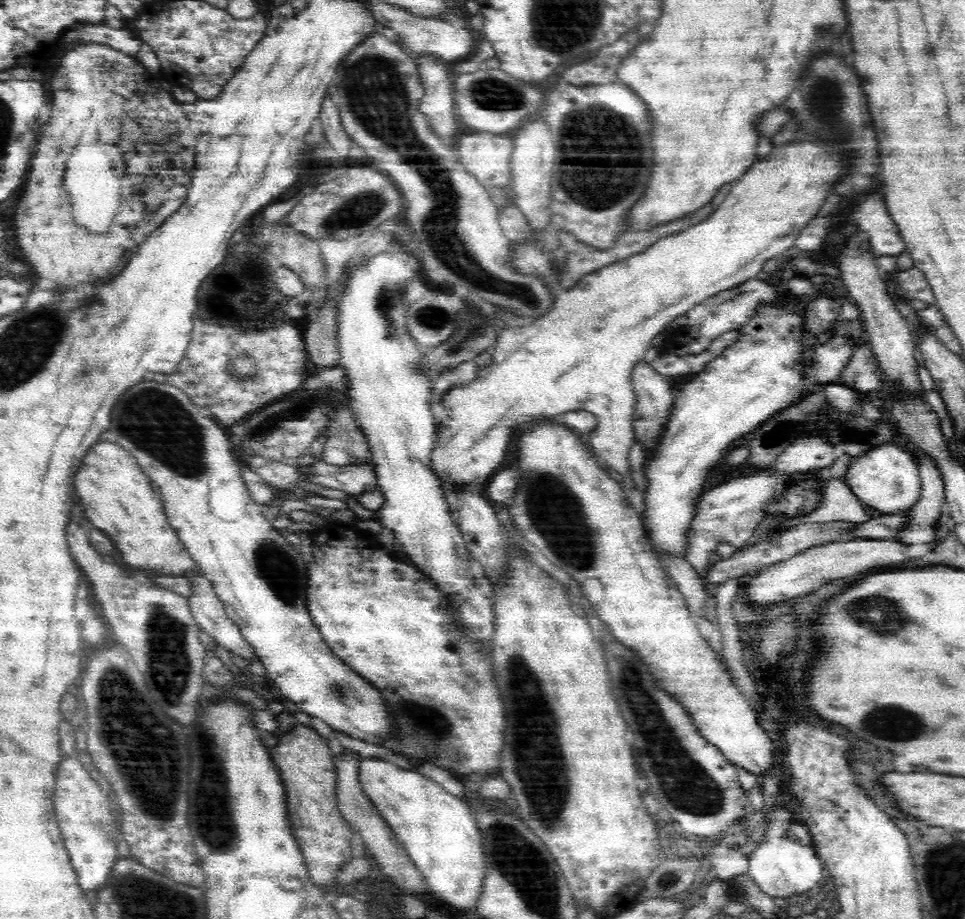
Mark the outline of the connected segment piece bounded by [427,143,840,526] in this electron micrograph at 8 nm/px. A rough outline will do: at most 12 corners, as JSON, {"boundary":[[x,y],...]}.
{"boundary":[[786,144],[714,212],[501,328],[442,396],[429,472],[484,486],[583,410],[644,522],[631,374],[796,244],[840,160]]}

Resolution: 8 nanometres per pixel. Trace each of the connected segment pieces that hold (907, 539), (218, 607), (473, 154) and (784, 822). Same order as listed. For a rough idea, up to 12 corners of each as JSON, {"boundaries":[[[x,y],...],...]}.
{"boundaries":[[[913,454],[922,486],[905,512],[909,524],[894,540],[926,544],[946,503],[935,462]],[[196,571],[189,609],[202,632],[244,659],[257,657],[228,618],[212,583]],[[514,131],[466,134],[458,161],[487,188],[509,186]],[[787,809],[768,813],[747,875],[768,896],[812,893],[822,880],[813,845],[788,837]]]}

